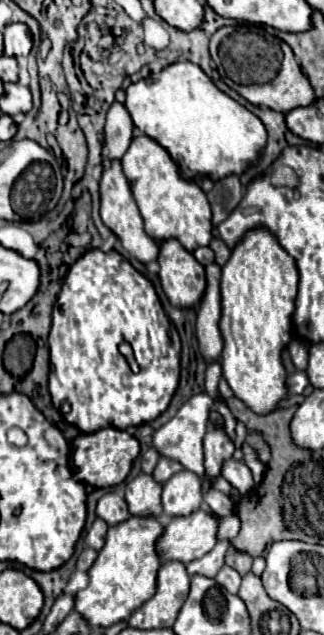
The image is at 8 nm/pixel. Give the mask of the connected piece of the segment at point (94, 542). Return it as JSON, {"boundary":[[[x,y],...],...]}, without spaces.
{"boundary":[[[95,519],[95,523],[91,525],[91,529],[85,535],[85,543],[89,547],[93,547],[95,551],[99,551],[105,545],[105,535],[107,535],[107,523],[103,519]]]}

